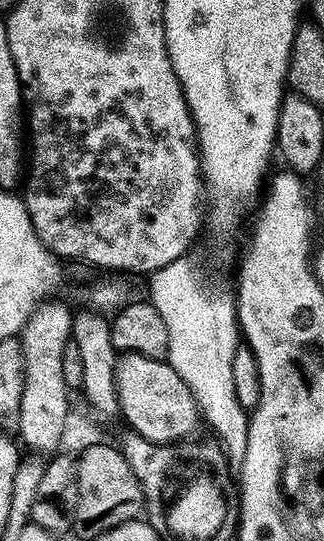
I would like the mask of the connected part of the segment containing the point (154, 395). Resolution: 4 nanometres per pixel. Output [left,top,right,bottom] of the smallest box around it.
[116,350,202,444]

